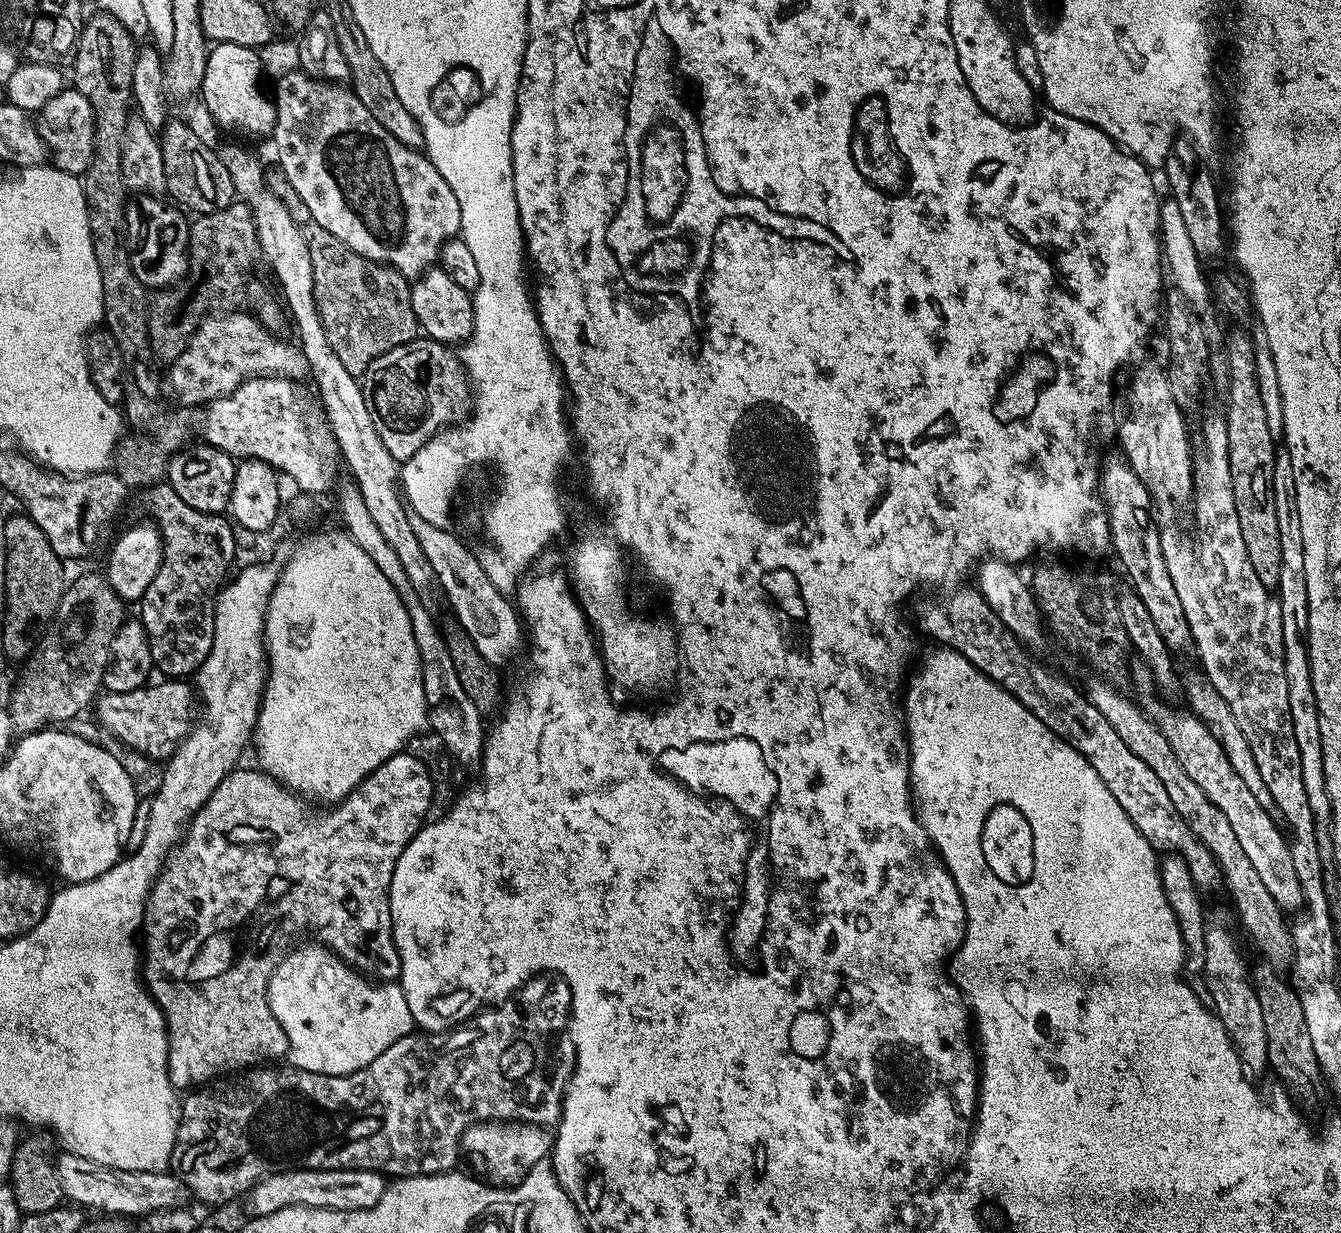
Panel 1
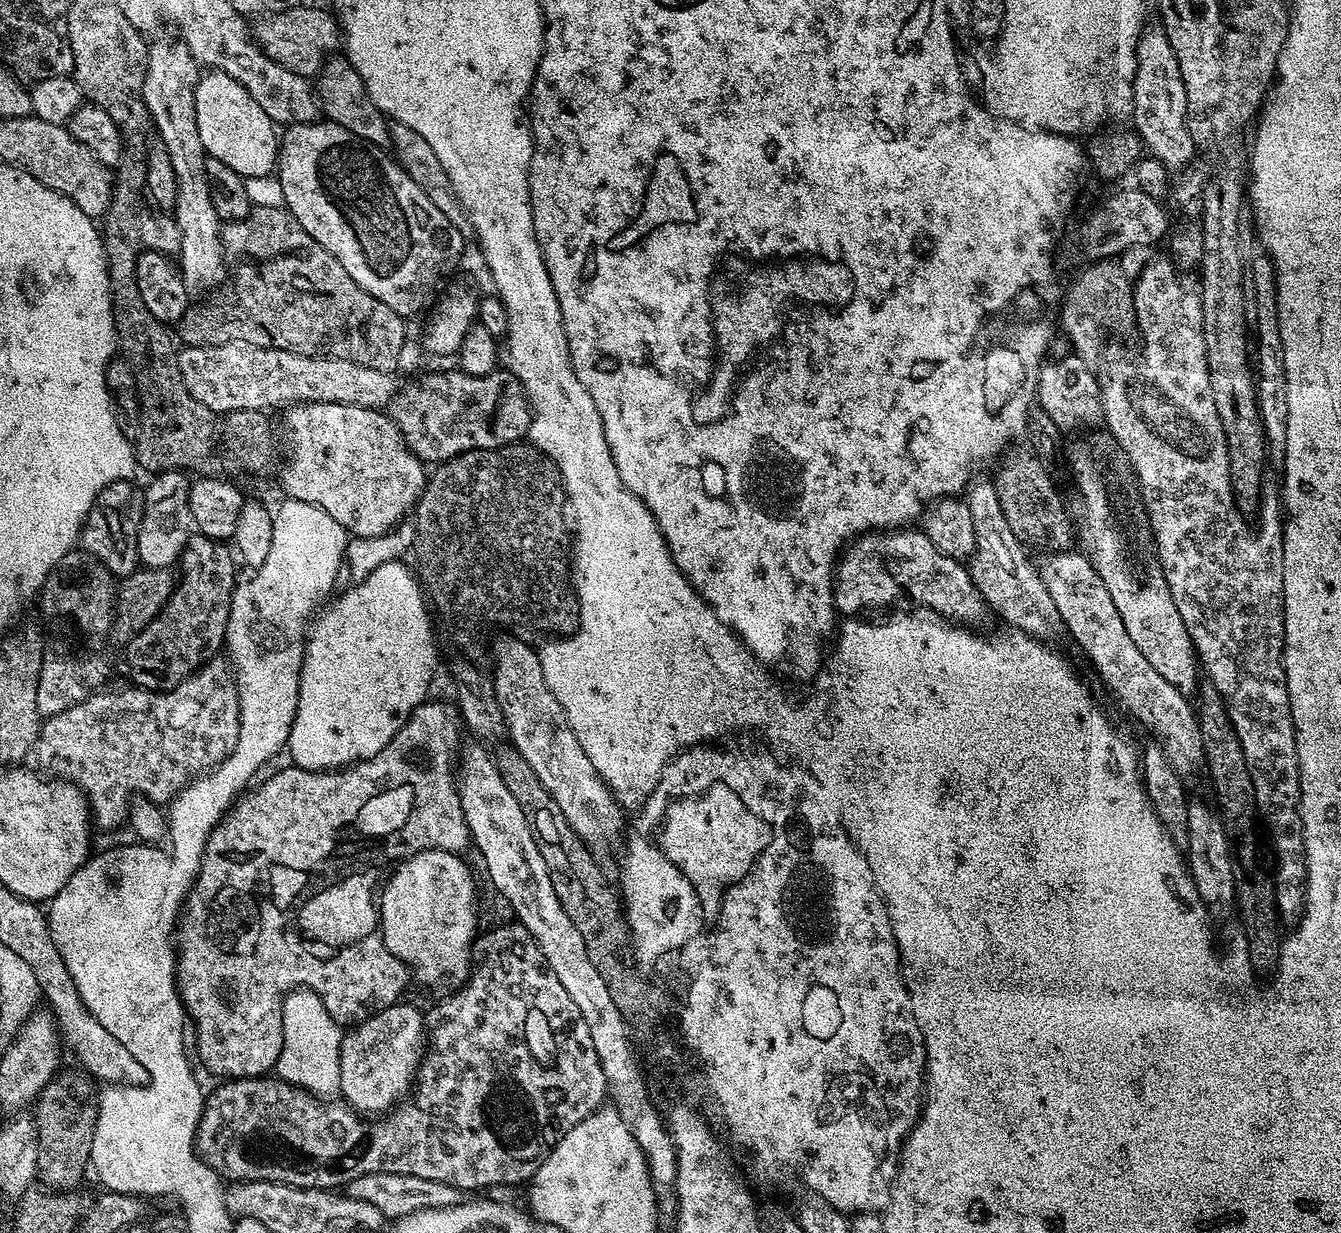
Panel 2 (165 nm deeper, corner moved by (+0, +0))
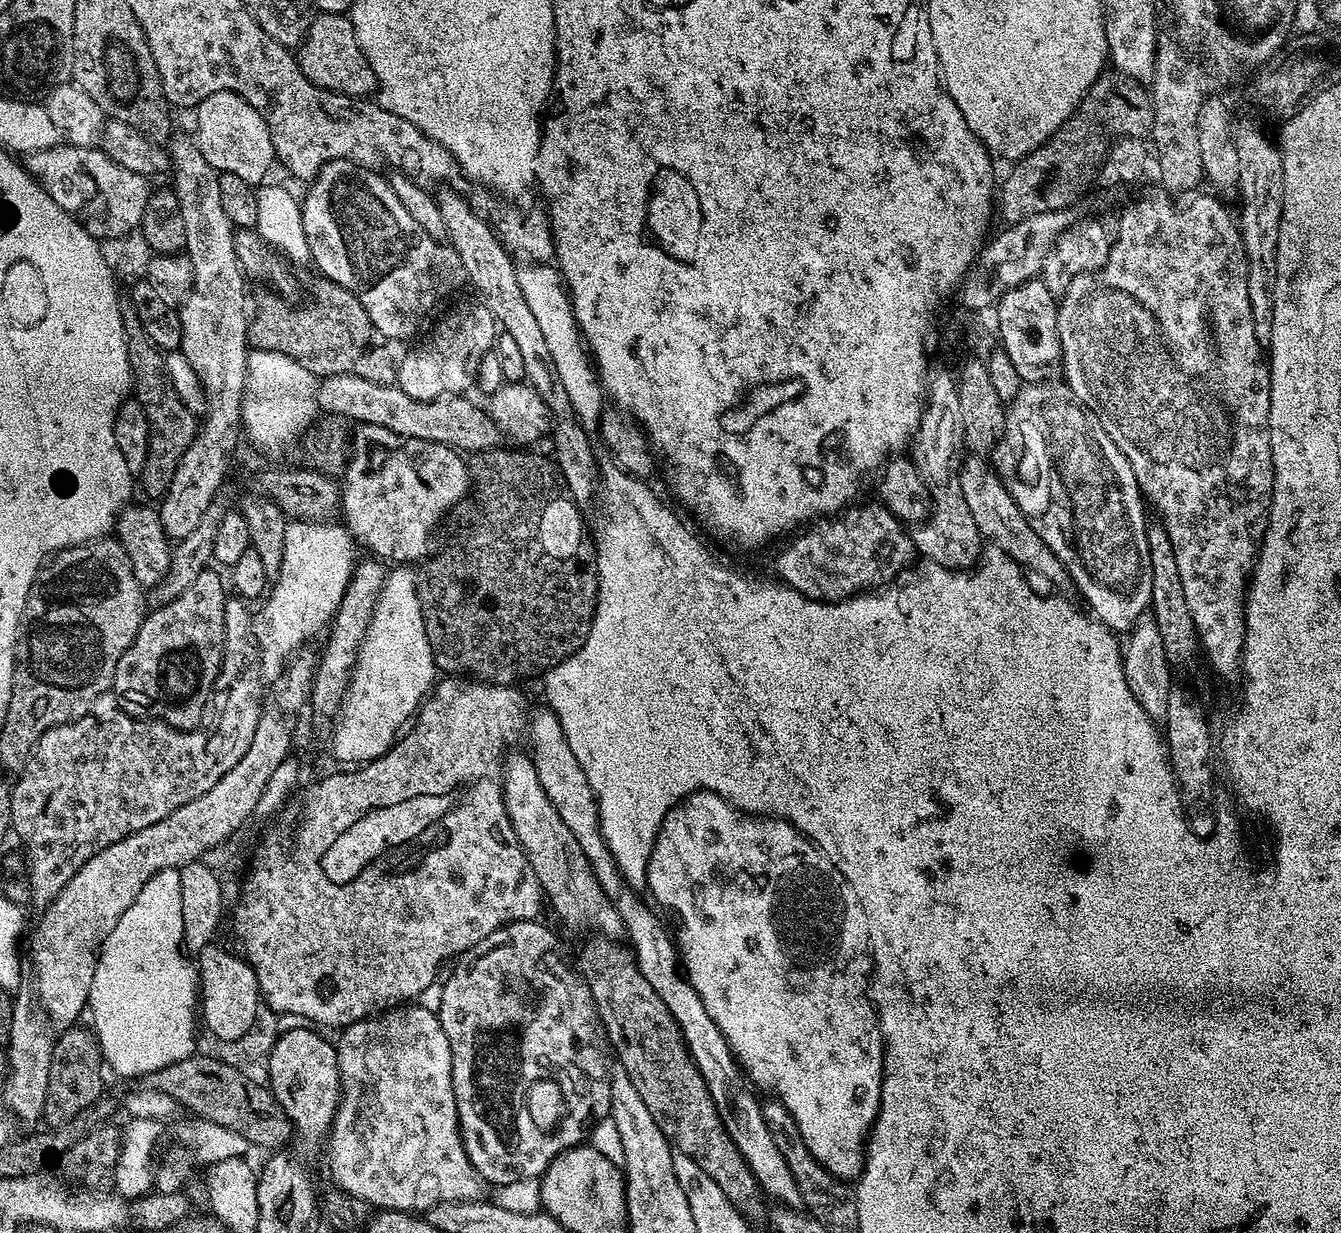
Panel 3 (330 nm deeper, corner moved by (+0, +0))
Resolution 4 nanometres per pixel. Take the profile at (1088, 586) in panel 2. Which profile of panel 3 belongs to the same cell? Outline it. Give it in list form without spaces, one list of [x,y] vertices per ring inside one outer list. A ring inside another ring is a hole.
[[[965,455],[959,475],[966,504],[983,539],[1001,548],[1011,560],[1029,573],[1037,572],[1042,579],[1049,580],[1052,584],[1067,585],[1070,577],[1064,563],[1056,557],[1054,550],[1050,550],[1050,546],[1046,546],[1046,542],[1033,530],[1030,522],[1026,522],[1022,510],[1012,501],[1012,495],[1006,490],[999,471],[993,465],[991,468],[980,456],[983,455]]]

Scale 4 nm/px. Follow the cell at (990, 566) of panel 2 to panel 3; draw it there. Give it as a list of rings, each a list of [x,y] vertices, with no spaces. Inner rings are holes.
[[[958,426],[956,430],[956,440],[954,440],[954,450],[950,458],[950,468],[946,472],[946,482],[940,482],[942,488],[942,516],[930,524],[928,528],[923,528],[920,522],[913,523],[909,532],[914,541],[917,553],[931,563],[949,568],[952,571],[971,569],[980,559],[984,549],[984,539],[977,528],[974,516],[966,504],[960,480],[960,467],[966,455],[965,426]]]

